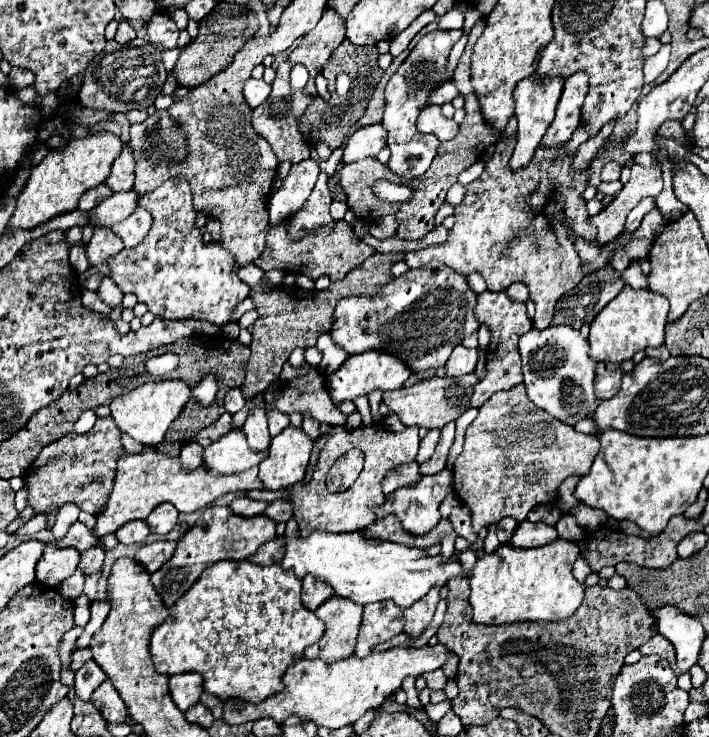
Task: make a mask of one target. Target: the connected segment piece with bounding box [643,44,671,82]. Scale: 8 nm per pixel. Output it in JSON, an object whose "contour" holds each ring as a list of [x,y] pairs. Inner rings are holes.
{"contour":[[[663,44],[661,50],[645,62],[645,66],[643,66],[645,68],[645,82],[653,82],[665,70],[665,66],[669,62],[669,50],[671,48],[667,44]]]}

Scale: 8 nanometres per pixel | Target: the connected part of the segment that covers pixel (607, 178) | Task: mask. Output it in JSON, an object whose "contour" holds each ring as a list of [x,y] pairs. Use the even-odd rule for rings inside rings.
{"contour":[[[607,162],[603,166],[603,170],[601,170],[601,180],[603,182],[615,182],[615,180],[619,180],[619,170],[621,170],[621,166],[617,162]]]}

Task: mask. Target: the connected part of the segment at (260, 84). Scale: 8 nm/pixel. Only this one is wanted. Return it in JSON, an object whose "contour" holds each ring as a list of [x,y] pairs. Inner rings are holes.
{"contour":[[[249,78],[243,86],[243,96],[245,96],[245,102],[251,106],[251,108],[257,108],[259,104],[263,104],[263,100],[269,96],[271,92],[271,86],[265,82],[265,80],[255,80],[255,78]]]}

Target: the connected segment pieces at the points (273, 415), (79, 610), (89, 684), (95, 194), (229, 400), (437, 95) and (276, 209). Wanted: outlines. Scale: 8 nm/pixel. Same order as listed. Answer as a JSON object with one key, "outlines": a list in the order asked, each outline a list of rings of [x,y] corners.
{"outlines":[[[[269,412],[267,418],[269,418],[269,434],[271,434],[271,436],[277,436],[279,432],[283,432],[283,428],[291,426],[287,414],[281,414],[281,412]]],[[[81,594],[77,600],[75,600],[75,624],[77,626],[85,626],[87,622],[89,622],[89,618],[91,618],[91,612],[89,612],[89,600],[87,600],[87,596],[85,594]]],[[[89,660],[83,668],[79,668],[75,672],[75,694],[77,694],[77,698],[81,698],[85,702],[91,702],[91,694],[105,680],[107,680],[107,676],[103,674],[103,670],[93,660]]],[[[99,184],[97,188],[87,190],[87,192],[79,198],[79,206],[77,206],[77,210],[89,212],[91,208],[95,208],[95,204],[99,204],[99,200],[103,200],[103,198],[109,196],[109,194],[111,194],[111,190],[109,190],[105,184]]],[[[239,388],[229,390],[227,396],[225,396],[225,410],[231,412],[231,414],[235,414],[235,412],[239,412],[243,406],[245,406],[245,398],[243,398],[241,390],[239,390]]],[[[449,80],[447,84],[441,84],[429,98],[429,104],[445,104],[445,102],[451,102],[455,96],[459,96],[459,90],[455,88],[455,82]]],[[[313,158],[291,166],[291,172],[283,180],[283,186],[277,188],[269,198],[271,224],[283,222],[289,216],[293,216],[299,208],[303,208],[309,194],[313,192],[317,176],[319,176],[319,166]]]]}

